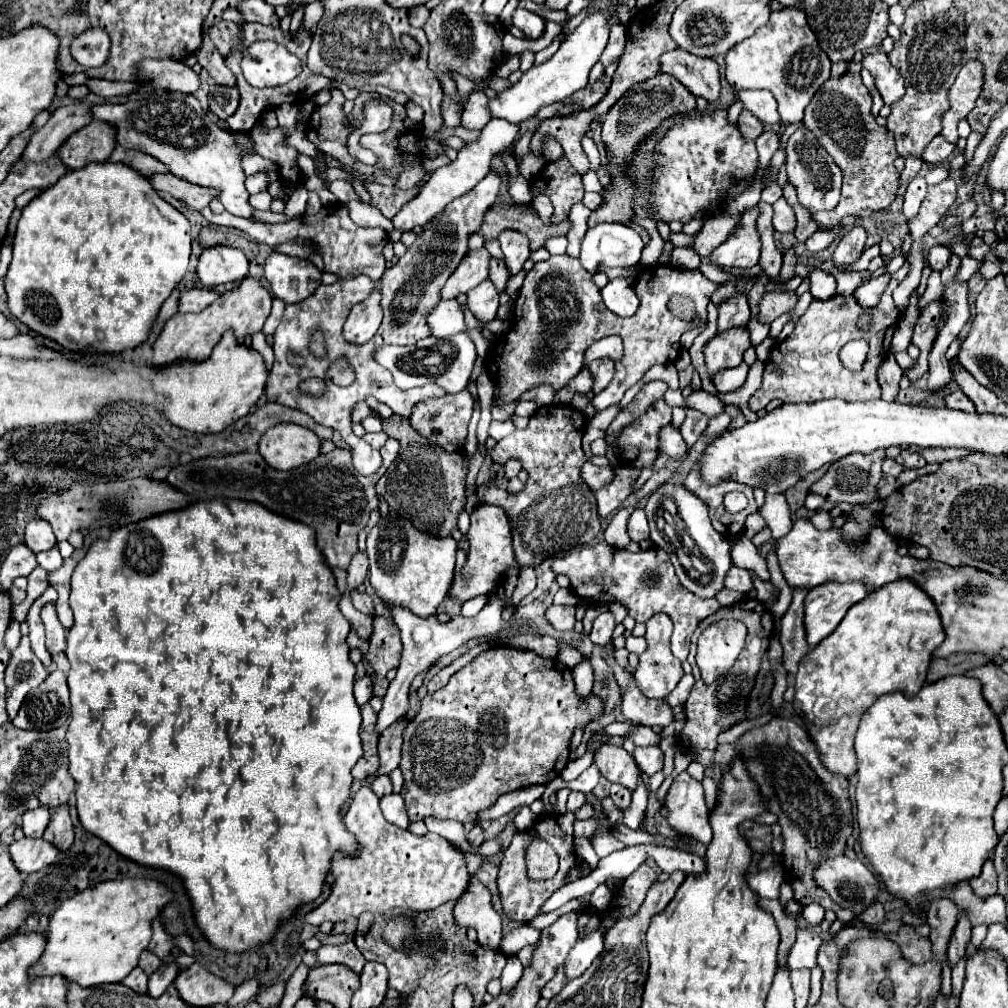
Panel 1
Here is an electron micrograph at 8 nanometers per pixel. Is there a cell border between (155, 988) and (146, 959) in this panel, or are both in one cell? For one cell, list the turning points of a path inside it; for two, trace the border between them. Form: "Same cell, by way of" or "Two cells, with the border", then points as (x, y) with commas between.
Two cells, with the border (148, 975), (151, 975), (153, 974), (153, 972), (155, 972), (155, 970), (158, 970), (159, 966), (162, 963)

